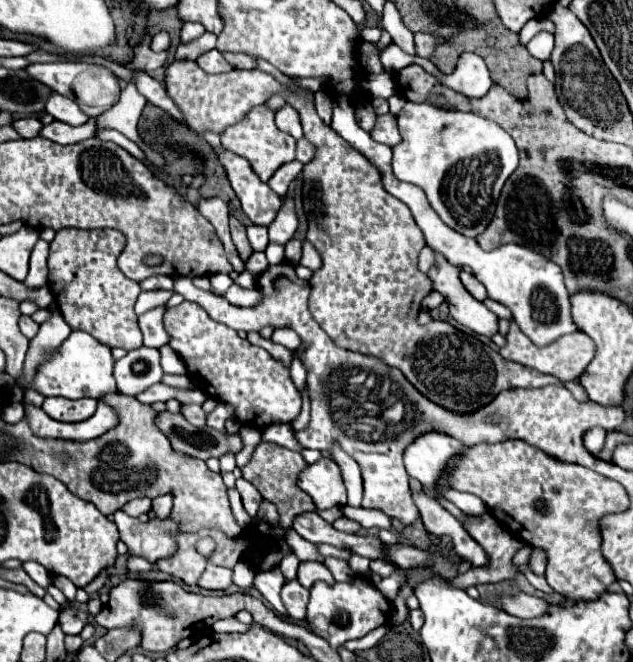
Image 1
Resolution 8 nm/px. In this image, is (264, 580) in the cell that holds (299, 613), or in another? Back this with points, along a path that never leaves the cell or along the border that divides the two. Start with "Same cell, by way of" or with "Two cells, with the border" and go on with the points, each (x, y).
Two cells, with the border (286, 580), (282, 584), (280, 590), (280, 598), (282, 604), (285, 605), (285, 609), (287, 609), (287, 613), (289, 613), (289, 618)

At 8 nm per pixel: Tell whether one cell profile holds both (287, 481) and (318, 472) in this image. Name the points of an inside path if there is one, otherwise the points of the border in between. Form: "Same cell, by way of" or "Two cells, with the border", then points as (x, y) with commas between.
Two cells, with the border (310, 465), (304, 468), (304, 471), (299, 475), (297, 485), (300, 490), (310, 495), (310, 498), (315, 502), (316, 510)

